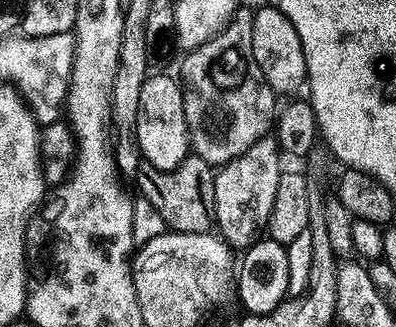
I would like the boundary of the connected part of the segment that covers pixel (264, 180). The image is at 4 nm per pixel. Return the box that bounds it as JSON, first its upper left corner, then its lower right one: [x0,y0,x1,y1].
[214,136,284,248]

